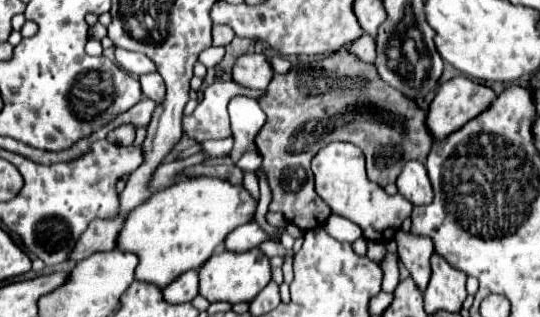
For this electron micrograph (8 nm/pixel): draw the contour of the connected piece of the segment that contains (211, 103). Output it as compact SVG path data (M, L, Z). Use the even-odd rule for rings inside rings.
M232 80L212 83L206 87L204 99L202 99L202 103L198 103L194 113L190 117L184 117L182 127L184 127L186 135L190 135L198 143L206 141L206 139L224 139L224 137L232 135L227 111L230 99L237 95L259 99L265 94L266 89L246 89Z

